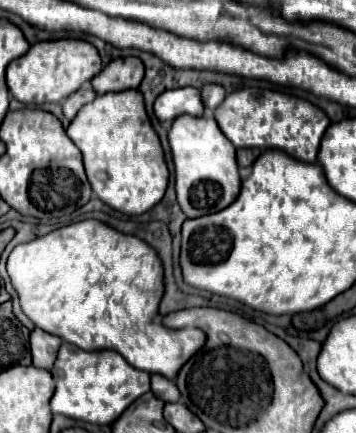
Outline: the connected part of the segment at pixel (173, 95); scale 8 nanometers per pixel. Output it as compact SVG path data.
M181 87L175 91L165 91L163 95L159 95L159 99L155 101L153 107L155 107L155 115L159 117L161 123L169 123L183 113L201 117L205 111L201 93L195 87Z

